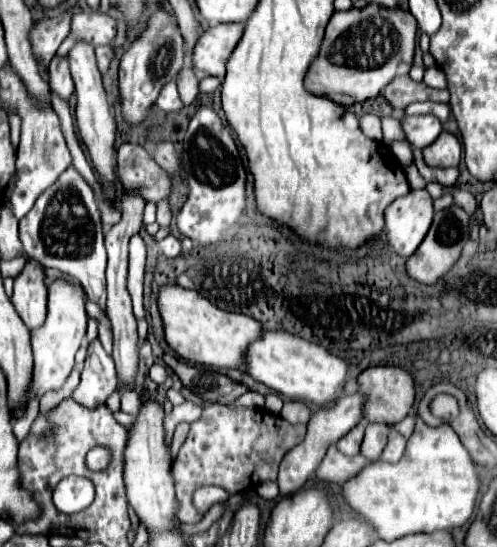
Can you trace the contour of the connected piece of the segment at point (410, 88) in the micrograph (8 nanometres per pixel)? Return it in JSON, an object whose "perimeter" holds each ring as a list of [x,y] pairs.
{"perimeter":[[[408,75],[394,79],[390,87],[384,89],[384,99],[396,107],[396,109],[406,109],[406,105],[414,101],[438,101],[438,103],[448,103],[448,91],[432,89],[426,83],[414,83]]]}

